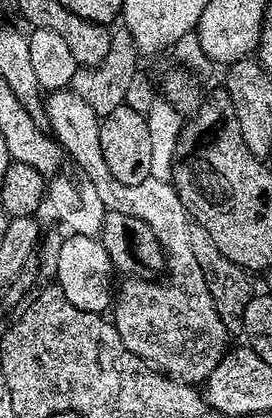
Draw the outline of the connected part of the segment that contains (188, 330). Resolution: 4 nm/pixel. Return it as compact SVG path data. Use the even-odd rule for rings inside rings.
M72 90L51 91L44 99L44 115L50 118L49 130L58 145L67 156L74 158L75 168L96 185L96 193L100 193L100 201L104 201L107 211L132 213L132 217L140 217L156 233L160 245L166 254L166 270L164 277L157 281L130 277L126 283L117 288L116 302L112 307L112 322L120 333L120 341L136 357L150 364L151 367L165 373L169 378L180 383L198 385L205 381L209 374L221 361L228 350L226 338L228 332L224 321L220 321L220 313L216 313L216 305L212 301L212 293L208 293L208 283L200 265L196 265L196 257L192 254L190 240L191 220L188 218L184 205L176 193L173 182L165 179L149 178L140 181L140 185L124 185L108 173L108 165L104 165L104 153L100 153L100 137L98 124L100 116L93 111L91 105L85 104Z

